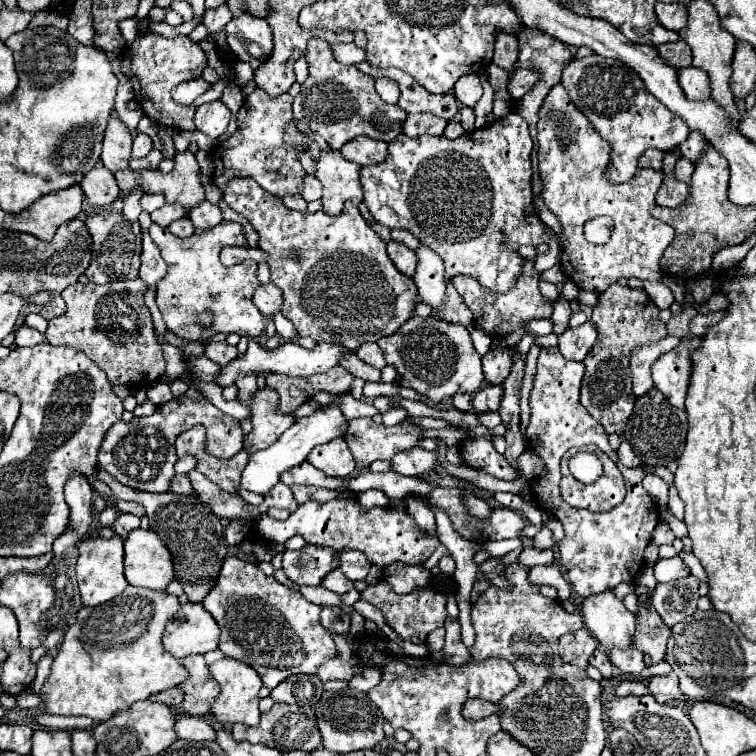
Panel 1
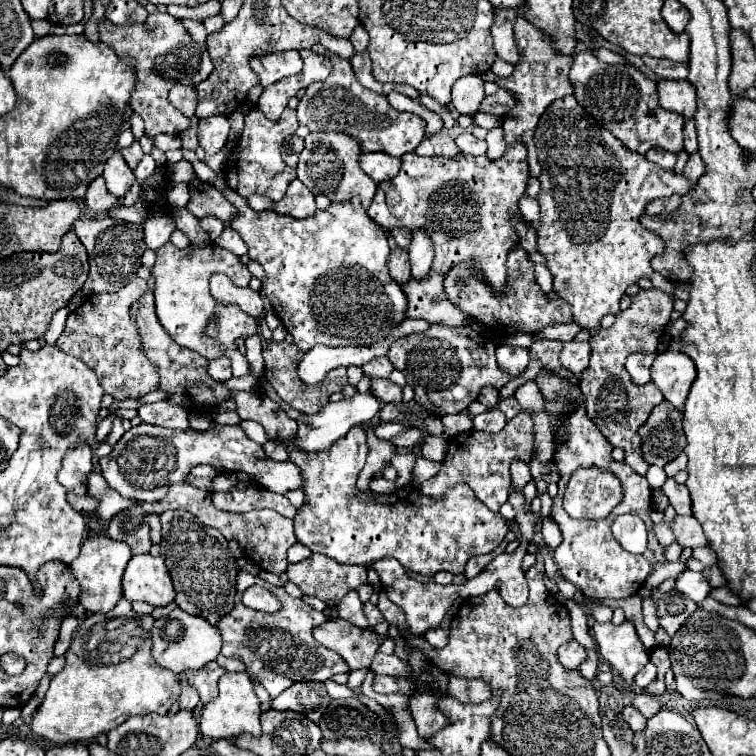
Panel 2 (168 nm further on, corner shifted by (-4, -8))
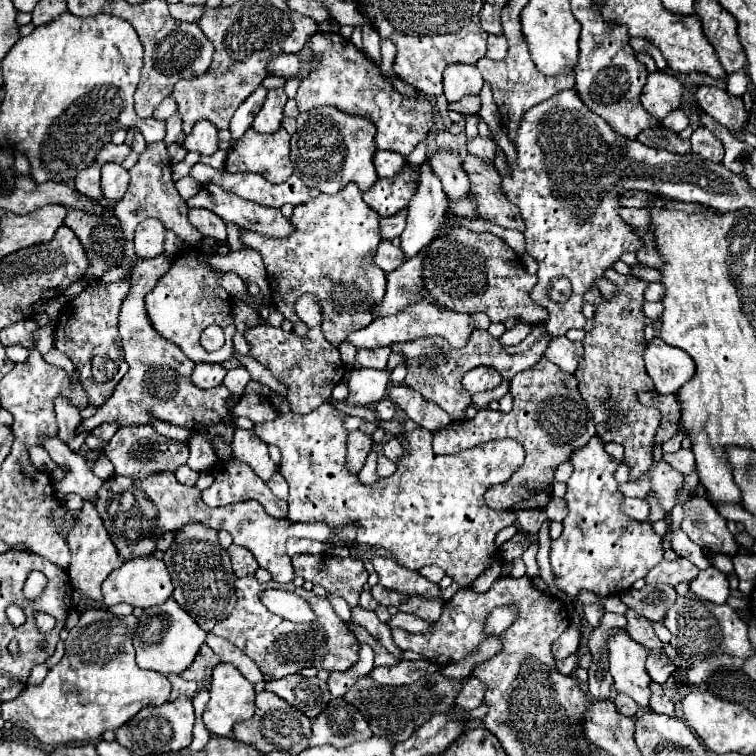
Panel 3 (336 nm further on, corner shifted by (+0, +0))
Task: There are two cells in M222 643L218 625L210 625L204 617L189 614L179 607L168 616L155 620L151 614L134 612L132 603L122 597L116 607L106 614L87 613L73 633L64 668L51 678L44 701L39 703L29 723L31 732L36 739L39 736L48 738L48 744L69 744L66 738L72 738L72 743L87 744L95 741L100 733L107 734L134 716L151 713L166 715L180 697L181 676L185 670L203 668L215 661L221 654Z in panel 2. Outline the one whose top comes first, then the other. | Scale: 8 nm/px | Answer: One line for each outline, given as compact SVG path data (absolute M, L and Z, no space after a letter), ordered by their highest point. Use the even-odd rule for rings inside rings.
M123 597L116 603L116 607L106 614L87 613L73 633L65 655L64 668L51 678L44 701L39 703L34 718L29 723L35 738L48 738L48 744L53 745L69 744L66 738L72 738L72 743L87 744L95 741L100 733L107 734L134 716L170 713L182 691L181 676L160 666L151 655L151 634L155 622L151 614L134 612L132 603Z
M179 607L168 616L156 620L152 627L151 641L153 643L151 655L155 661L179 676L182 676L185 670L203 668L206 664L215 661L216 657L221 654L223 643L218 625L210 625L204 617L189 614Z

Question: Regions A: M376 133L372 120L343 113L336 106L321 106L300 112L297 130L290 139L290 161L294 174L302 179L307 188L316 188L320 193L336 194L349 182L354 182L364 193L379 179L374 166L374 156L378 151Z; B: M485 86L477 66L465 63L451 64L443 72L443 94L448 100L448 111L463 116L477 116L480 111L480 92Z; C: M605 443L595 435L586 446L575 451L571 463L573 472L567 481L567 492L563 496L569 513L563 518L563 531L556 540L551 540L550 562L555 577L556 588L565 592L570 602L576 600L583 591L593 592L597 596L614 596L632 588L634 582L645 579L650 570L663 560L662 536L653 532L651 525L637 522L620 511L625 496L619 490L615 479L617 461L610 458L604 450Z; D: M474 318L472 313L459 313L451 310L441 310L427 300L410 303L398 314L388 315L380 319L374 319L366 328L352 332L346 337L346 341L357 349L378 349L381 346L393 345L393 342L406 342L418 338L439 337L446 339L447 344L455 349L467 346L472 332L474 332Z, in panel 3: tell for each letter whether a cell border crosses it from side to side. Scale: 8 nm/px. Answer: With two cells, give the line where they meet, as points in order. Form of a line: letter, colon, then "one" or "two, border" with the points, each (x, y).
A: one
B: two, border (478, 95), (465, 95), (449, 103)
C: one
D: one

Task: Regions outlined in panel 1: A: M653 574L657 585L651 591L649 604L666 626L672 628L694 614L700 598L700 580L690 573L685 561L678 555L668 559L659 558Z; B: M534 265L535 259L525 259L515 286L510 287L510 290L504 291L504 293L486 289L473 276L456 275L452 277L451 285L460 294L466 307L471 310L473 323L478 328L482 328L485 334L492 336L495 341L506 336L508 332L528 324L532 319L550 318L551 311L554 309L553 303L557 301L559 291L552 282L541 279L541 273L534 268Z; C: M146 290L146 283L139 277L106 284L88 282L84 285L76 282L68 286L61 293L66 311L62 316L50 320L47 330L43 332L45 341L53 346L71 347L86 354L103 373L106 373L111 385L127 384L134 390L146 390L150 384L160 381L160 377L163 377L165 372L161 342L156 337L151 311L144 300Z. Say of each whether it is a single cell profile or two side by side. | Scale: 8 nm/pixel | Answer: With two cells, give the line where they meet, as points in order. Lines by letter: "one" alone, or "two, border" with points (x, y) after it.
A: two, border (690, 575), (673, 581), (657, 583)
B: two, border (541, 279), (538, 282), (540, 293), (547, 300), (553, 302)
C: one

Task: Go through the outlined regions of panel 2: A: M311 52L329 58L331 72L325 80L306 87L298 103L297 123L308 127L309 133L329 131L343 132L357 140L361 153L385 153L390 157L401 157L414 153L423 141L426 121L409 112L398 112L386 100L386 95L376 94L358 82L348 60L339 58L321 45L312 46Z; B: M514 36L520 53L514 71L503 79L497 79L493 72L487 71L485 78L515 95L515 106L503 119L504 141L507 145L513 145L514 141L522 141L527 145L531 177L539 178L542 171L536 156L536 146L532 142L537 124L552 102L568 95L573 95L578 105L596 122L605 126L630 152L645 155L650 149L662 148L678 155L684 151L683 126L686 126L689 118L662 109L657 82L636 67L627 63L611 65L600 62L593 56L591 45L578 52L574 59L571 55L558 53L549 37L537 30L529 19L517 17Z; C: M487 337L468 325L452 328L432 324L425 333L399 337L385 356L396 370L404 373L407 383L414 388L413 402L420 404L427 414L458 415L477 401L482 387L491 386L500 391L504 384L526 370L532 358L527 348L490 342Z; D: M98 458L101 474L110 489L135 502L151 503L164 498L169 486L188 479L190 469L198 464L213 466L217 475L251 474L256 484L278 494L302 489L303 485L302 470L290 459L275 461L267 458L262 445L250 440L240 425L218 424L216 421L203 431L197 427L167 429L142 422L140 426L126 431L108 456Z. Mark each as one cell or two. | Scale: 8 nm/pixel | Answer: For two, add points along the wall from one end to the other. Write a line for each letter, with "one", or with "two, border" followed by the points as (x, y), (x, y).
A: one
B: two, border (573, 59), (568, 71), (568, 80), (573, 87), (573, 94)
C: two, border (498, 343), (494, 351), (495, 362), (512, 378)
D: one

